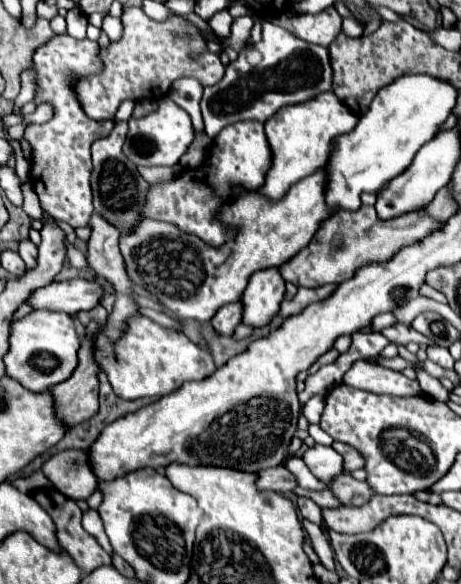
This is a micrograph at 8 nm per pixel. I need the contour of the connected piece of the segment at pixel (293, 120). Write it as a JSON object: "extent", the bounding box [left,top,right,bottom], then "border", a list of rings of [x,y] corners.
{"extent":[256,92,358,202],"border":[[[332,92],[320,94],[320,98],[302,104],[280,108],[272,118],[268,118],[268,122],[264,122],[266,138],[272,150],[272,164],[266,174],[264,186],[260,186],[260,190],[256,192],[274,202],[284,198],[290,186],[314,174],[328,162],[332,138],[350,132],[352,126],[356,126],[356,122],[358,116],[352,114],[352,110],[348,110],[348,106],[344,106]]]}

